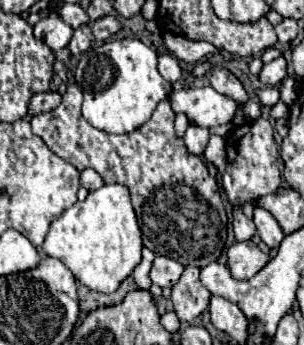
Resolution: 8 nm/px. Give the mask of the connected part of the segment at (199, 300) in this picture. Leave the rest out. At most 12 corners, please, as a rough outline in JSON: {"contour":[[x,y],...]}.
{"contour":[[186,266],[172,288],[180,322],[192,322],[208,308],[210,292],[200,268]]}

